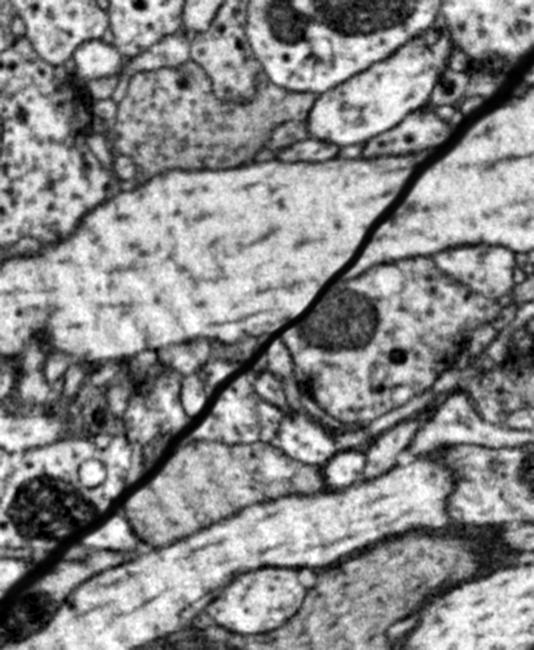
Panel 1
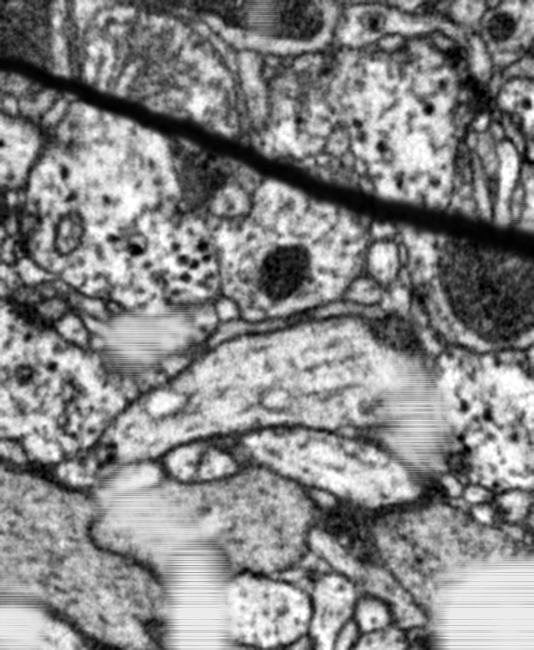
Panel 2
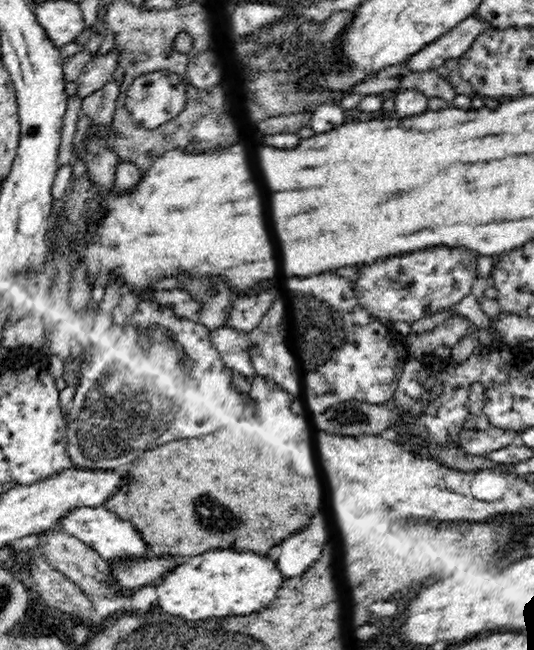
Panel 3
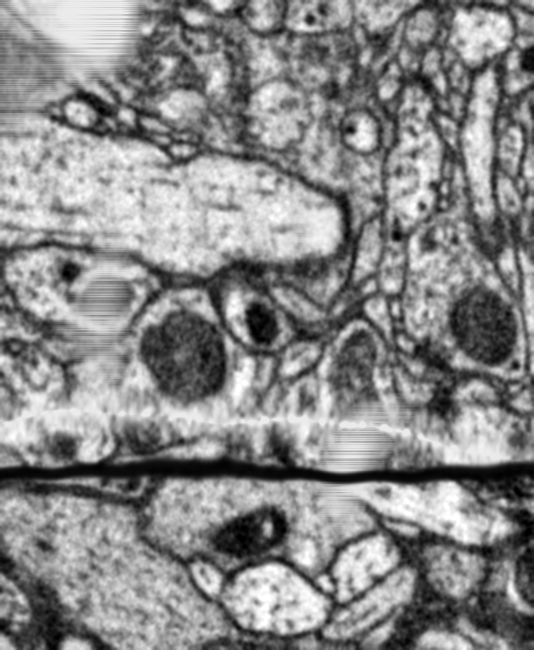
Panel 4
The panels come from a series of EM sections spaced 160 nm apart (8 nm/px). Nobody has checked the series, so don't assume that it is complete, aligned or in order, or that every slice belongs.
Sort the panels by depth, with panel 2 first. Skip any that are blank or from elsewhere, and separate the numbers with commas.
2, 4, 3, 1

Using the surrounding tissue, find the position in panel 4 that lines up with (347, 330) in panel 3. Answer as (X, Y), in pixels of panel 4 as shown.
(129, 346)

